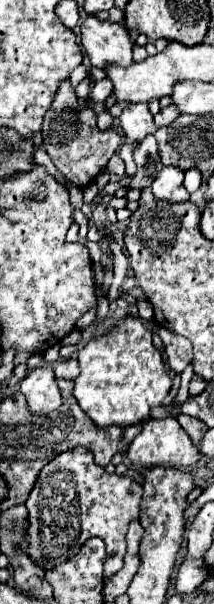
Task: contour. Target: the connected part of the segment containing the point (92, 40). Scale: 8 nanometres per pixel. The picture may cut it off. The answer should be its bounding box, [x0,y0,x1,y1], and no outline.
[80,16,132,68]

